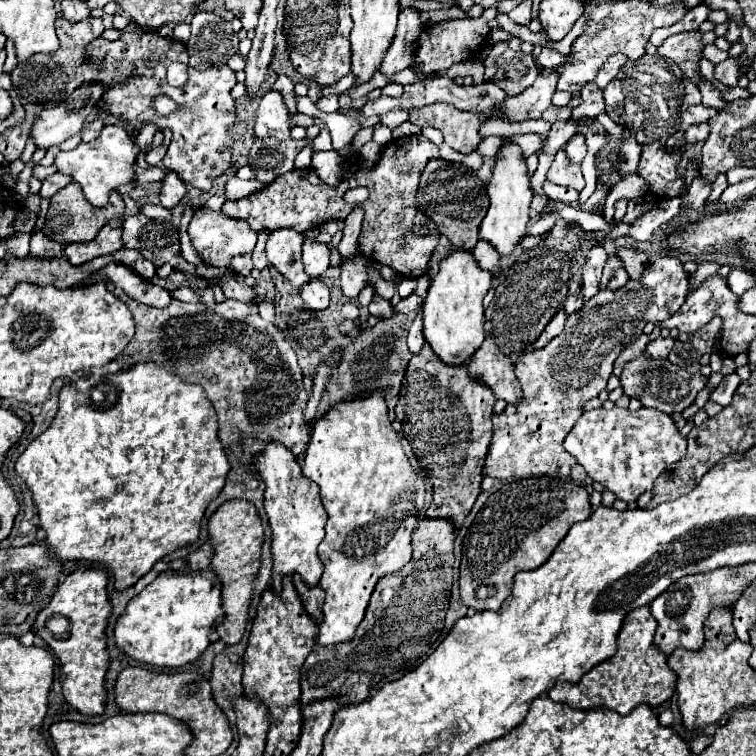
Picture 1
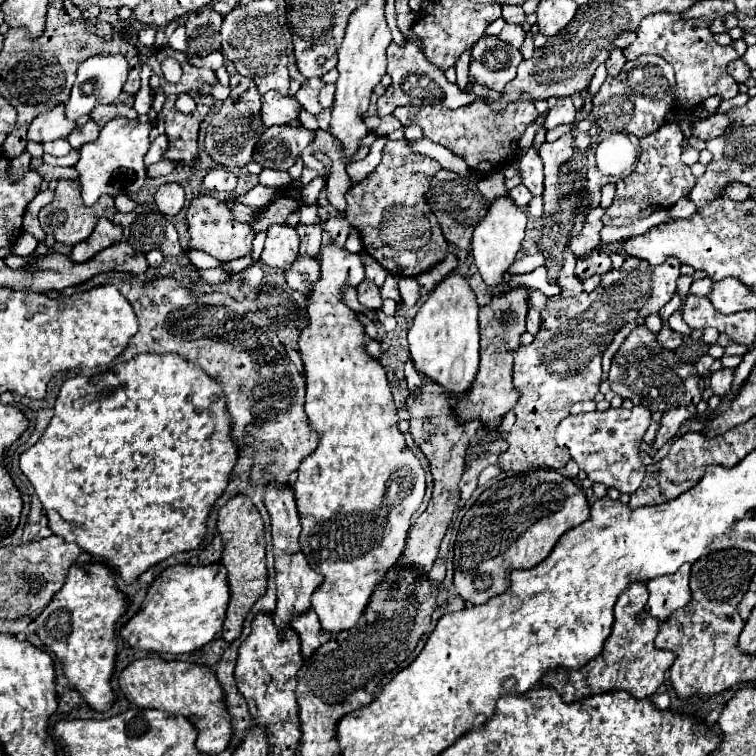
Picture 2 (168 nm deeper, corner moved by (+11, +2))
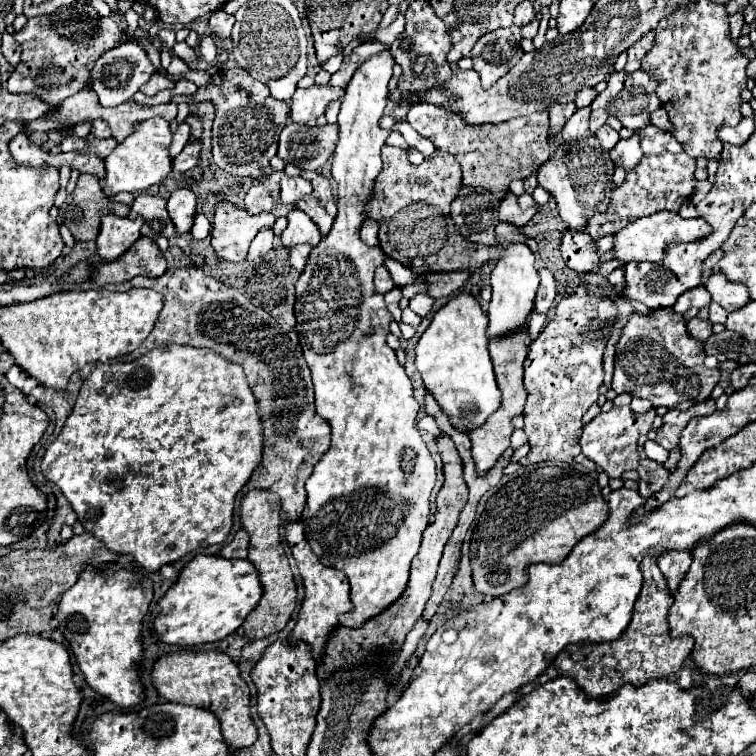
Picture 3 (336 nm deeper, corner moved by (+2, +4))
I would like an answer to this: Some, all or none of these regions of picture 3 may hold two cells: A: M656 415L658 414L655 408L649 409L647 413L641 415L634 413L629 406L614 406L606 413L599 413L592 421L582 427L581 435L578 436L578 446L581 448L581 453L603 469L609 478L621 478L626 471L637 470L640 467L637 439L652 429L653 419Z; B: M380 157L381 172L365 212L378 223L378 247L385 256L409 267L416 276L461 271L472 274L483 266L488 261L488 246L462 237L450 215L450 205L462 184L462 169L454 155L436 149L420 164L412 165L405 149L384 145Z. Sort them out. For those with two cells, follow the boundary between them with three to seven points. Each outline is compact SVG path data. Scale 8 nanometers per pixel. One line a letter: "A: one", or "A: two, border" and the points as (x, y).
A: one
B: one

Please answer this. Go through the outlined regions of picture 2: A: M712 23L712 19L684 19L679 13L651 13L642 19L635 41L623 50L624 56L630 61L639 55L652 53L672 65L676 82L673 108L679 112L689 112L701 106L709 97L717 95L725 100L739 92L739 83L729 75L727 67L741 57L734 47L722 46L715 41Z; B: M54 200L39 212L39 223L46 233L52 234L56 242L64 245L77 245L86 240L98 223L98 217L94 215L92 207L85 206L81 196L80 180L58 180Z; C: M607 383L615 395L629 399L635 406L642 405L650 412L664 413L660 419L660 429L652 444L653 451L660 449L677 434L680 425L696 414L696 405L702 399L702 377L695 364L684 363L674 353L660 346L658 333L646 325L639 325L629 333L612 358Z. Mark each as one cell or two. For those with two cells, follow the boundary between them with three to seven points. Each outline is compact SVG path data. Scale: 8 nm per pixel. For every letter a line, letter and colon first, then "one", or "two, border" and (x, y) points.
A: one
B: one
C: two, border (695, 406), (683, 405), (663, 412)

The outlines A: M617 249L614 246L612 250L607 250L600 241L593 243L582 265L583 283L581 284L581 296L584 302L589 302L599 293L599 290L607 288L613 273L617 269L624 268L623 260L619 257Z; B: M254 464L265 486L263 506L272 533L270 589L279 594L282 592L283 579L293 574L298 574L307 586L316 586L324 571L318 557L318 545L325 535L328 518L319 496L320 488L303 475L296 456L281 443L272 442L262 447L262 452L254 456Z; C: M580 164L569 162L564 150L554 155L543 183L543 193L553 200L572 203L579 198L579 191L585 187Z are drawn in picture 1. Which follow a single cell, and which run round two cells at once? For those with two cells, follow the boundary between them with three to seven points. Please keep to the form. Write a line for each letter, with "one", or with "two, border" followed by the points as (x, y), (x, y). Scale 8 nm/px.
A: two, border (607, 250), (607, 257), (598, 281), (600, 289)
B: one
C: two, border (546, 179), (555, 184), (571, 186), (579, 190)

